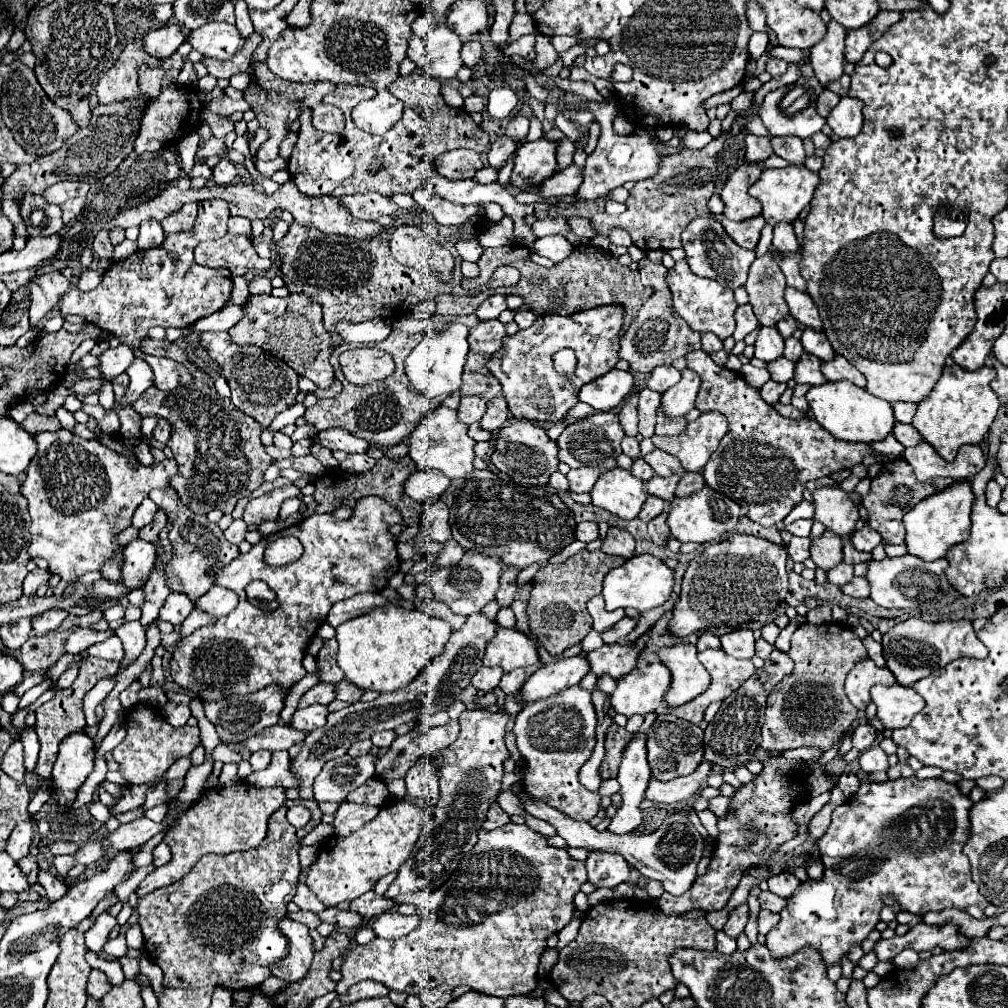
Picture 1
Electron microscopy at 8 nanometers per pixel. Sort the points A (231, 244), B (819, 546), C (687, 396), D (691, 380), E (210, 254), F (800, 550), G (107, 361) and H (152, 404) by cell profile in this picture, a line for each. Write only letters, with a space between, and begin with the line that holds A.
A E
B
C D
F
G
H

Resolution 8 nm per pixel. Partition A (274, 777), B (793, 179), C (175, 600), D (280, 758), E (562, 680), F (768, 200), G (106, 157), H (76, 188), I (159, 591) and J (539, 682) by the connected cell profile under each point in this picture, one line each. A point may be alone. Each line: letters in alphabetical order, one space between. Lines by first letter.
A D
B F
C
E J
G
H
I

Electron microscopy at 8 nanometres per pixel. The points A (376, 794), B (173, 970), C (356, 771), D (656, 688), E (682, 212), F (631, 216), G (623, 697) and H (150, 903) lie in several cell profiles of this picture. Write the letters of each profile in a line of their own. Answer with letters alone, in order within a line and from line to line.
A
B H
C
D G
E F

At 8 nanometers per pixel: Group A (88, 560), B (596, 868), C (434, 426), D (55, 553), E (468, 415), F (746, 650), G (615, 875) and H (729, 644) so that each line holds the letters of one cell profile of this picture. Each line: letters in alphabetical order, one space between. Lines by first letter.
A D
B G
C
E
F H

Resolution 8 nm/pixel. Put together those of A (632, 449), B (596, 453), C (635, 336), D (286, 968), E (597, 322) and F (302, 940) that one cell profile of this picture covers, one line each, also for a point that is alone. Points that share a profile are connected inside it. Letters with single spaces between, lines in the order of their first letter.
A
B
C
D F
E

